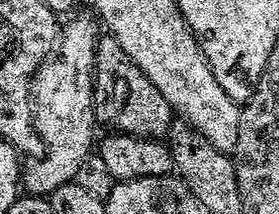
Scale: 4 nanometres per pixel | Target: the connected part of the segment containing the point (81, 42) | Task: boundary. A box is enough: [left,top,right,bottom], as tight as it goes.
[21,18,101,196]

